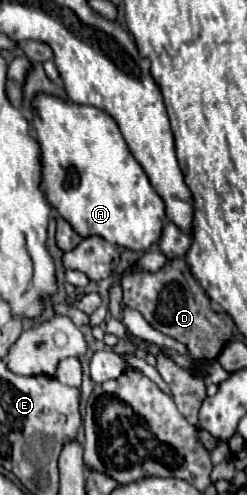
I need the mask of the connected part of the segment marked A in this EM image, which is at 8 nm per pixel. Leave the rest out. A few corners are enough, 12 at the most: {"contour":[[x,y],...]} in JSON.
{"contour":[[37,95],[47,201],[81,237],[161,239],[163,201],[109,113]]}

